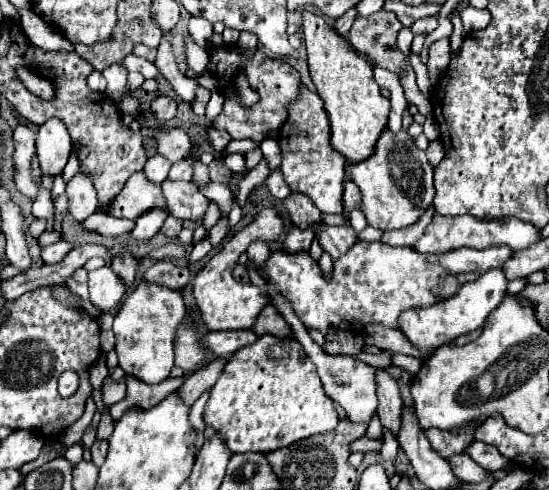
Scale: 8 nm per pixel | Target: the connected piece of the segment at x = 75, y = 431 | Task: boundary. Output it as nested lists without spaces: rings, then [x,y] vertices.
[[[89,398],[87,404],[85,404],[83,416],[81,416],[77,422],[73,422],[73,424],[63,432],[63,444],[65,444],[65,446],[73,446],[73,444],[81,442],[81,436],[83,436],[85,428],[91,424],[95,410],[97,410],[97,408],[95,408],[95,402],[93,402],[93,398]]]

